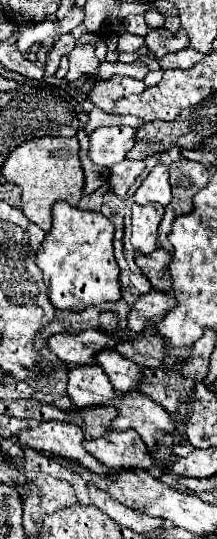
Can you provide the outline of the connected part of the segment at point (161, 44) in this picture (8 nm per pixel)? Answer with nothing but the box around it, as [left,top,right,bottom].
[145,28,189,60]

